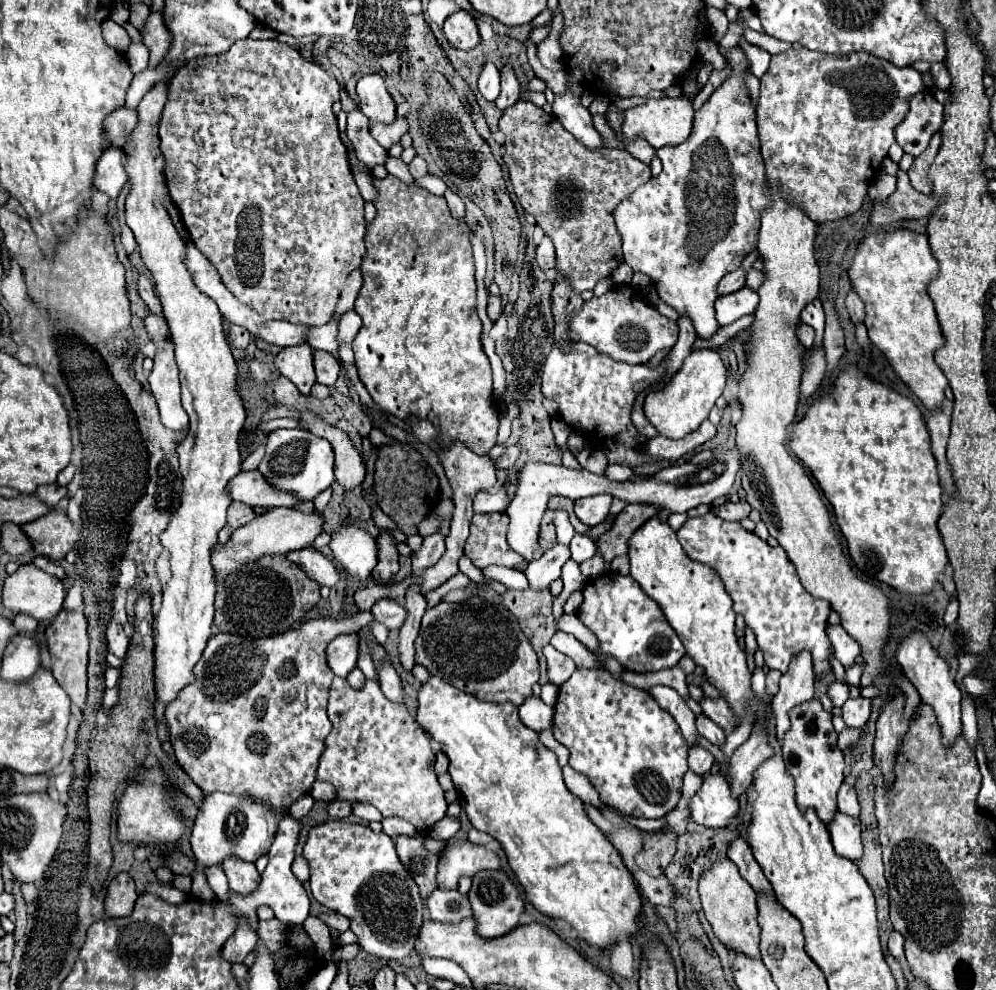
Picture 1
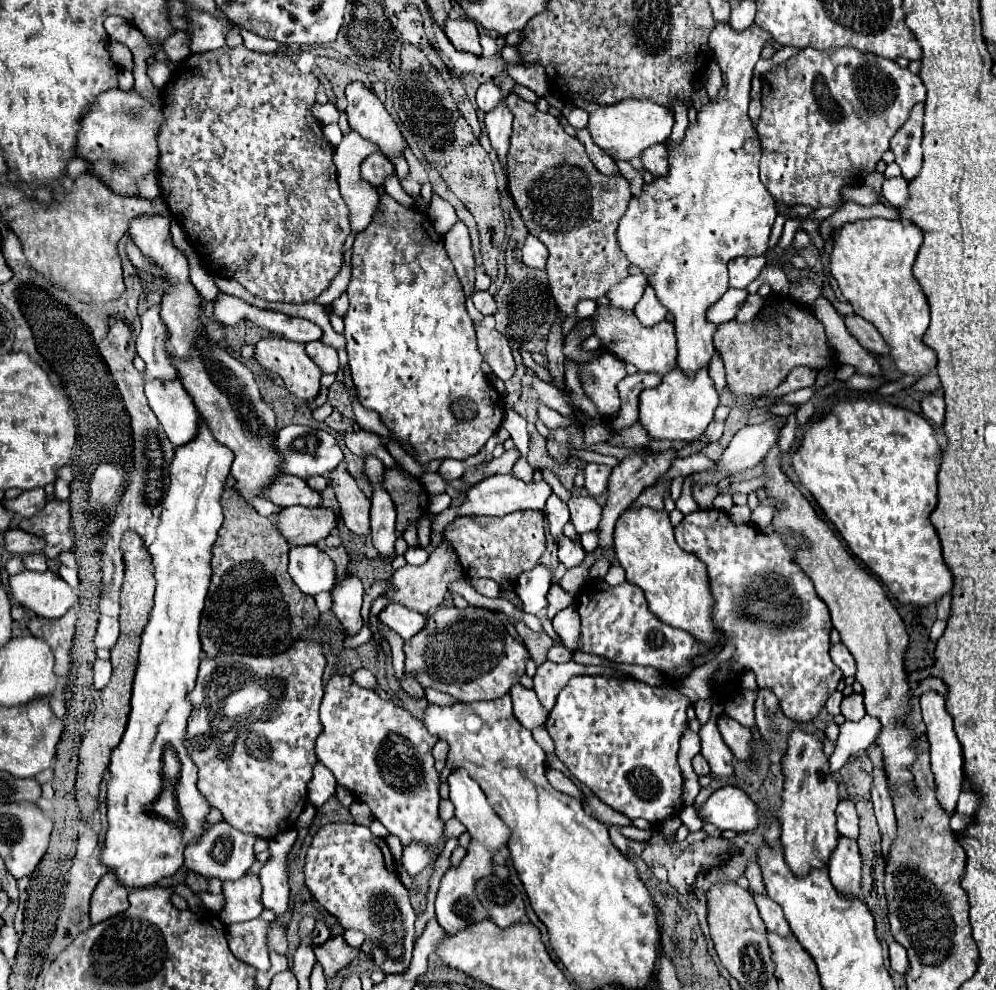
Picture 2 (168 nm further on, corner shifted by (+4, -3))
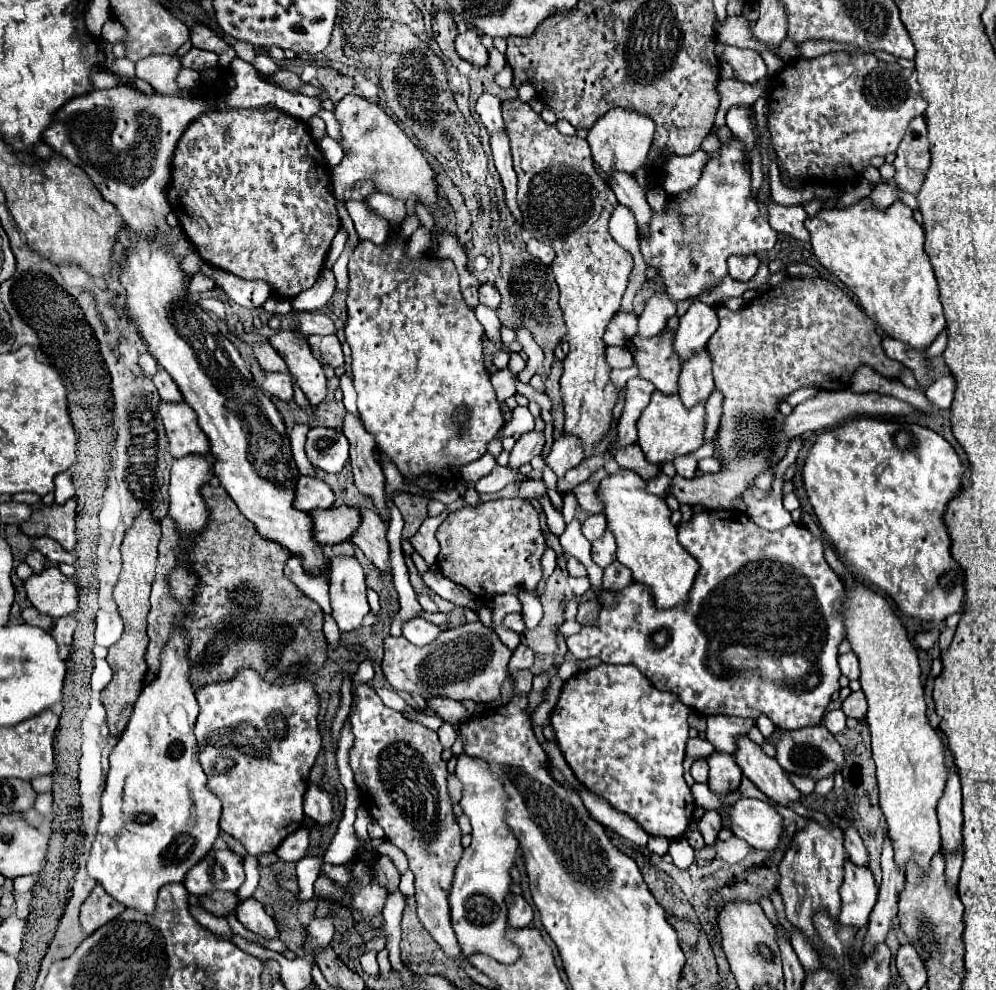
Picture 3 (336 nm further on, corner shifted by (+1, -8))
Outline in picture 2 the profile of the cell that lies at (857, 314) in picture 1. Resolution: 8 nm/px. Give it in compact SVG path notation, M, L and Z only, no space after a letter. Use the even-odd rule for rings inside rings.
M846 314L844 316L846 328L848 332L858 340L860 346L864 346L868 352L874 354L888 354L888 346L882 340L882 336L878 334L878 330L864 318L860 318L858 314Z

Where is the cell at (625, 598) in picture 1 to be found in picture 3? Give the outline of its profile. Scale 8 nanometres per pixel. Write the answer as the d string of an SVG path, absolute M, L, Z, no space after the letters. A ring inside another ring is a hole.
M737 509L729 511L701 511L695 513L687 523L679 527L679 543L699 561L699 571L695 577L695 583L689 593L689 603L685 607L673 607L673 609L657 609L653 607L653 595L649 595L649 587L641 583L631 583L619 593L619 603L613 609L603 609L599 615L599 625L597 627L583 627L581 633L567 637L567 649L577 657L577 659L587 659L587 657L597 657L603 663L613 663L613 665L629 665L633 663L639 667L641 673L647 675L647 679L661 691L669 691L677 697L681 697L681 703L685 703L689 709L695 709L697 713L709 717L709 715L735 715L735 717L753 717L757 719L759 715L767 715L779 729L791 731L791 729L801 729L807 725L817 725L831 701L831 695L839 691L839 663L837 663L837 647L845 635L845 625L843 625L843 601L845 601L845 589L843 583L839 583L839 575L827 565L823 557L823 543L817 539L807 527L791 523L779 531L765 531L757 527L745 513Z

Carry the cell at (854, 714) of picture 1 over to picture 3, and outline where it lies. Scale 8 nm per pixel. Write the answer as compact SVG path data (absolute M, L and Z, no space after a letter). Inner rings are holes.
M853 691L841 705L843 713L847 717L853 717L853 719L863 719L865 717L865 711L867 711L867 703L865 703L865 695L863 691Z

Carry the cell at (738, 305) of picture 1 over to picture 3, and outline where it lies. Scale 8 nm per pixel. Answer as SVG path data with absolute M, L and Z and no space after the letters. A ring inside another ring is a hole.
M695 301L689 311L679 317L679 327L673 335L673 347L679 355L679 361L687 361L701 349L705 349L705 343L717 329L717 315L715 309Z

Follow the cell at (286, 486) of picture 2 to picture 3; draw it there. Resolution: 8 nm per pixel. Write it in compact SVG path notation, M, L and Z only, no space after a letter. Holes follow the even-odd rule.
M303 475L297 483L297 493L295 493L295 507L299 511L313 511L313 509L329 509L335 501L335 495L331 487L317 479Z

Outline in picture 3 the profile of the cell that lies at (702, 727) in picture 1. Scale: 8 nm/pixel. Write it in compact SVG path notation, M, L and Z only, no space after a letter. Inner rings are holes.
M713 753L709 759L707 759L711 771L709 771L709 789L717 795L727 795L731 791L737 791L739 785L741 785L741 769L739 765L733 761L731 755L727 753Z

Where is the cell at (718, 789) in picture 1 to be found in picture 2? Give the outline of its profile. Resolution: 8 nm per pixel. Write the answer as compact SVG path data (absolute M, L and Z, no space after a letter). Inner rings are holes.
M736 786L718 788L700 808L702 820L720 830L748 832L758 824L756 804Z

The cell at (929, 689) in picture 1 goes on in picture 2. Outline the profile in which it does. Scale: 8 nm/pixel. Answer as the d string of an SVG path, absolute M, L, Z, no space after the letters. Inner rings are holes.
M926 690L920 696L922 718L926 722L926 734L928 734L928 742L930 742L930 760L932 760L934 780L936 780L936 796L946 812L954 812L958 794L960 794L960 786L964 780L964 770L962 770L964 758L962 758L962 748L960 748L958 736L954 734L954 718L950 718L950 712L946 710L944 704L946 704L944 696L940 696L934 690Z

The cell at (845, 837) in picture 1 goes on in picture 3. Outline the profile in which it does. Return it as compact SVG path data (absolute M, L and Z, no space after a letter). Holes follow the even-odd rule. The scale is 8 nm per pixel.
M845 861L845 879L841 885L841 915L839 923L845 927L855 927L865 931L869 923L869 913L877 901L879 887L869 869L857 867L851 861Z

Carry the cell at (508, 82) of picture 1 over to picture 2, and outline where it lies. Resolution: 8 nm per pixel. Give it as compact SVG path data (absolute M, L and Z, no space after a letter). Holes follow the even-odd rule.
M504 98L490 114L486 114L486 130L488 130L490 142L492 142L498 158L502 160L502 164L506 164L508 140L510 140L510 132L512 132L512 114L510 114Z

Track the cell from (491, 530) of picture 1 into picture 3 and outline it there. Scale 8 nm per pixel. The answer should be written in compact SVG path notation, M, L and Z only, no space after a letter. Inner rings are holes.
M493 499L479 505L467 505L459 511L449 513L449 517L439 525L437 529L437 541L441 545L441 551L437 555L437 565L443 571L443 575L457 585L463 585L477 597L495 597L503 593L515 593L517 591L535 591L541 581L541 555L547 549L545 539L541 535L539 517L531 503L525 503L525 499Z

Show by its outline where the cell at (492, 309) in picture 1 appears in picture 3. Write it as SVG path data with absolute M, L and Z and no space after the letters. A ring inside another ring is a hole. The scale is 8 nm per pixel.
M483 283L483 285L479 287L479 303L487 305L487 307L491 307L491 309L497 309L499 303L501 303L501 295L499 295L499 291L497 291L493 285Z

